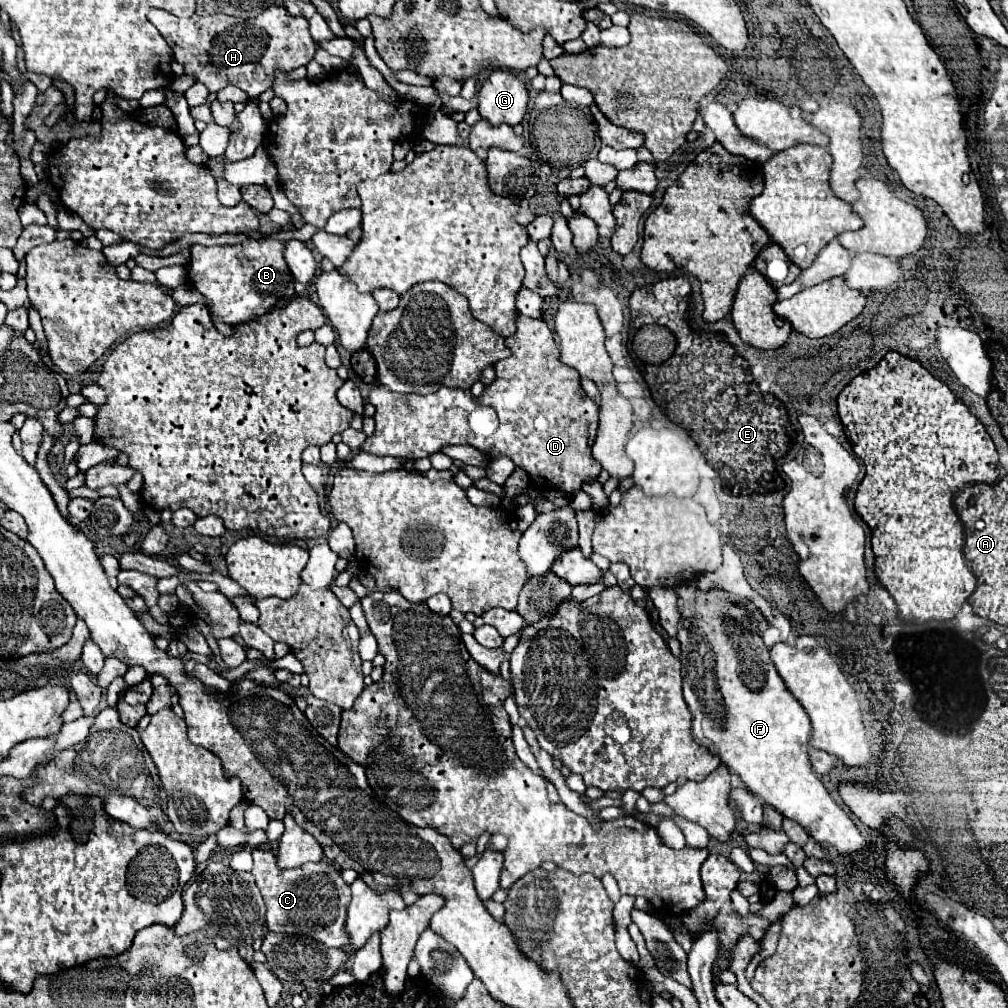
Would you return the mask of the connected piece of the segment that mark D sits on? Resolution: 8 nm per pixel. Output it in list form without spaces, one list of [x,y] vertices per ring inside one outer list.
[[[525,315],[517,317],[517,333],[505,339],[505,347],[511,349],[507,359],[497,361],[495,381],[483,389],[479,397],[473,397],[471,389],[441,387],[429,395],[417,393],[393,393],[385,387],[375,387],[369,395],[369,403],[375,411],[375,435],[363,443],[363,451],[373,455],[391,455],[409,461],[431,457],[447,445],[471,445],[479,449],[489,461],[497,457],[509,457],[517,467],[525,469],[539,489],[557,489],[565,495],[581,491],[583,483],[593,483],[599,477],[601,465],[591,455],[593,433],[591,425],[599,419],[599,407],[585,395],[579,383],[579,373],[559,363],[559,347],[553,333],[541,319]]]

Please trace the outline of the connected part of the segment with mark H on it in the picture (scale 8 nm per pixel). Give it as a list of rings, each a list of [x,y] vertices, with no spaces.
[[[277,5],[265,9],[255,19],[249,19],[249,21],[239,19],[239,17],[227,17],[221,13],[215,13],[209,17],[183,17],[183,19],[179,19],[163,9],[149,9],[147,19],[165,37],[165,41],[173,49],[175,61],[185,69],[185,75],[195,77],[195,81],[203,83],[209,89],[209,93],[217,93],[219,89],[223,89],[227,85],[237,85],[251,99],[255,99],[271,87],[275,69],[293,71],[301,65],[307,65],[315,53],[313,39],[309,37],[307,19],[305,17],[291,17],[283,7],[277,7]]]

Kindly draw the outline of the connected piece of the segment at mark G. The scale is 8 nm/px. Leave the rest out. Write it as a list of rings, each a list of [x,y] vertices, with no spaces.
[[[493,71],[481,85],[479,93],[479,113],[493,127],[521,123],[527,111],[527,89],[525,83],[505,71]]]

